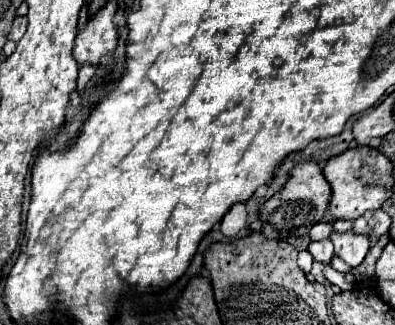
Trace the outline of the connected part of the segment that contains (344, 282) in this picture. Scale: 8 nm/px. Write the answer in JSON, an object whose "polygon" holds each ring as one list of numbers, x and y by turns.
{"polygon":[[331,266,325,268,324,276,331,284,338,286,342,291,352,290,356,285,351,273,338,272]]}

